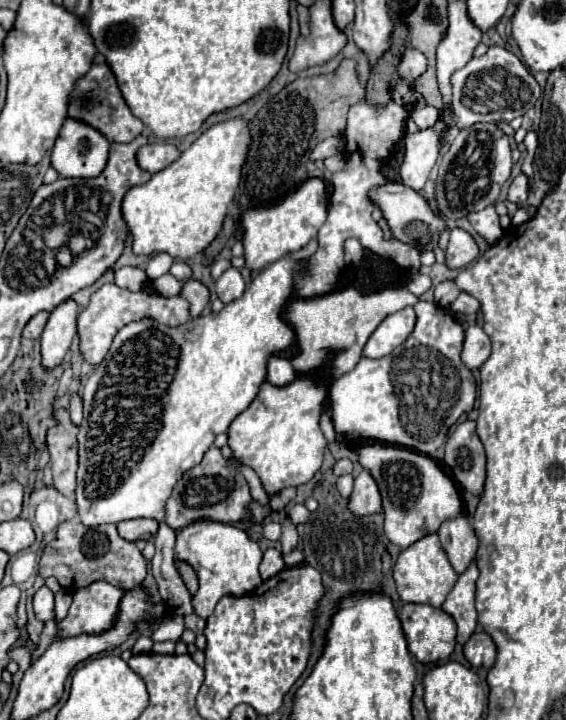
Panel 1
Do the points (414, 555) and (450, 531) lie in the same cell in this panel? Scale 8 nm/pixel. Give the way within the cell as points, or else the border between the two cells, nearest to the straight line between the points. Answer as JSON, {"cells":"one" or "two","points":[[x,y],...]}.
{"cells":"two","points":[[437,533],[440,545],[442,545],[442,549],[446,552],[450,565],[459,574]]}

